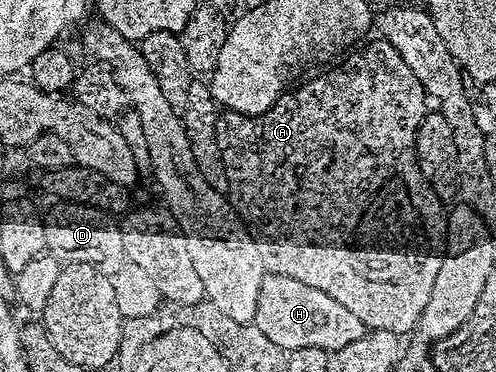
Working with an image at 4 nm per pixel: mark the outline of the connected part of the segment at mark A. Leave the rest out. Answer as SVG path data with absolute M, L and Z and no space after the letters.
M375 39L375 41L367 40L365 43L359 44L357 47L351 48L349 52L341 58L342 61L335 69L330 69L327 73L322 73L319 77L314 77L311 81L306 81L303 85L287 88L276 99L276 103L272 103L272 107L268 107L268 111L263 113L233 113L231 111L222 111L218 114L218 122L216 123L216 143L220 143L220 155L224 159L224 167L228 175L228 200L233 209L241 218L242 224L249 230L255 242L259 245L260 258L263 259L263 267L266 273L279 273L280 275L288 275L288 279L297 279L300 283L304 283L304 287L316 287L316 291L324 291L324 295L332 295L332 299L336 299L336 303L348 307L348 311L352 311L352 315L360 318L360 323L366 325L367 330L379 329L380 331L392 331L399 335L409 334L411 331L417 330L418 322L422 320L424 315L424 307L428 307L428 299L432 299L434 288L436 287L436 275L440 275L440 267L442 266L442 258L444 256L444 246L448 241L448 221L442 217L443 198L435 195L430 184L424 179L424 175L418 166L416 159L416 131L420 127L420 123L426 118L427 111L425 109L426 88L420 83L420 79L416 79L416 75L412 75L412 70L408 68L408 63L404 63L404 59L400 55L400 51L396 51L396 47L392 47L392 43Z

